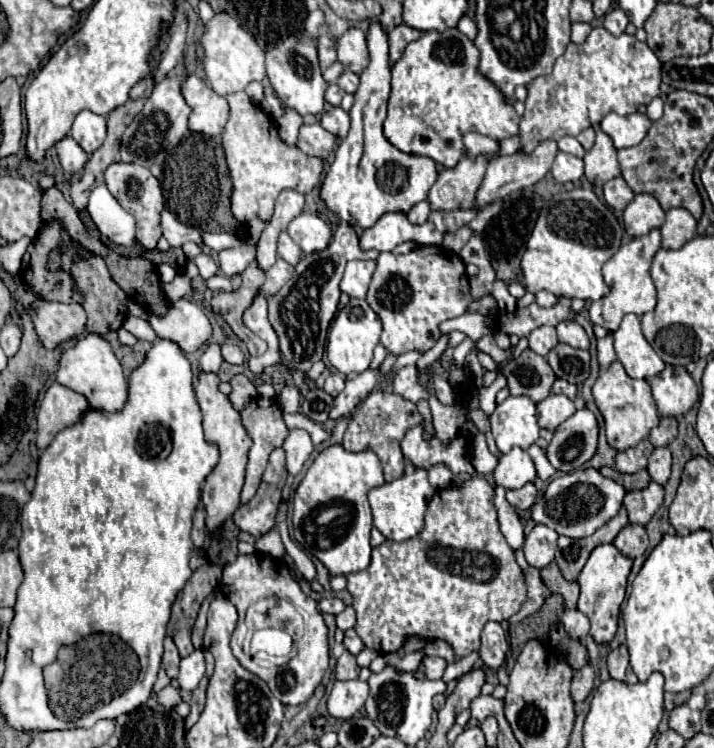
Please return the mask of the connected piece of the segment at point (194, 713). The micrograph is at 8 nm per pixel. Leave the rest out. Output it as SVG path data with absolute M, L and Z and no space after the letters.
M203 677L201 683L199 683L199 687L193 691L193 697L191 697L191 713L185 717L185 731L189 731L189 727L195 725L195 721L199 719L199 715L201 715L201 711L203 711L207 681L209 681L209 677Z

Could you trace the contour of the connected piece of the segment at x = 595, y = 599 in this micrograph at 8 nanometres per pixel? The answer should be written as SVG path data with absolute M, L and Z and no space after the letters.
M601 543L593 549L589 561L585 563L577 583L581 585L581 597L579 597L579 611L587 613L591 619L591 635L597 643L609 643L615 635L617 629L617 619L619 619L619 607L625 599L625 587L627 587L627 577L629 571L633 567L633 561L625 555L621 555L621 551L617 551L617 547L613 547L613 543Z

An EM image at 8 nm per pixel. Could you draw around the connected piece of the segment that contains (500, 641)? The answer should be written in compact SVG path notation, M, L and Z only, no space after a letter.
M487 623L481 635L481 651L479 651L485 667L499 669L505 663L507 651L509 651L509 643L507 643L507 635L501 629L501 625Z

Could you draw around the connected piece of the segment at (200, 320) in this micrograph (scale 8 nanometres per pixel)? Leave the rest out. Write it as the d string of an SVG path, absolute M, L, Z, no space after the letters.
M179 299L173 303L167 315L149 313L147 323L161 339L175 341L185 353L197 351L211 337L211 323L207 315L189 299Z

